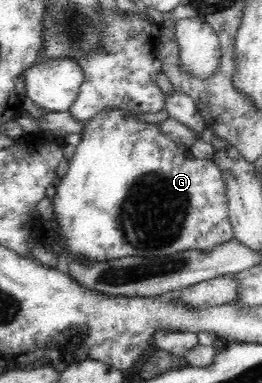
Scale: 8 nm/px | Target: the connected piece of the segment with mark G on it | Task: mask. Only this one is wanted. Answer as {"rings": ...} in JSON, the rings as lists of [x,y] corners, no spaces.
{"rings":[[[105,108],[101,110],[83,127],[81,134],[81,142],[77,145],[75,155],[69,161],[69,171],[60,179],[60,183],[56,187],[57,193],[52,199],[56,230],[58,235],[64,239],[65,253],[73,253],[78,259],[81,255],[93,262],[105,262],[127,257],[165,258],[174,255],[173,253],[179,253],[179,251],[187,251],[187,249],[209,251],[209,249],[233,239],[234,231],[227,209],[227,185],[221,169],[213,160],[203,162],[196,159],[189,153],[190,149],[187,146],[179,146],[167,135],[164,135],[160,125],[145,123],[135,115],[131,115],[126,109]]]}

